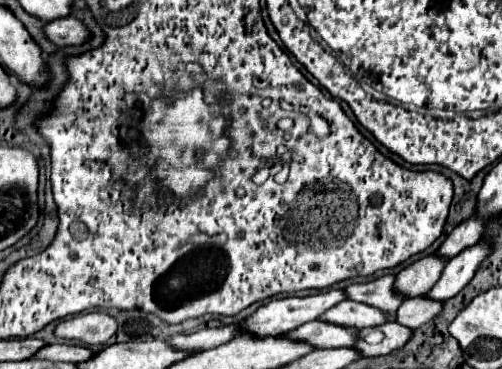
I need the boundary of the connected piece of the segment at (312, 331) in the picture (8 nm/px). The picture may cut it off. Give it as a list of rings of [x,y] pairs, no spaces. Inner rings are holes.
[[[320,319],[304,323],[302,327],[290,333],[292,339],[308,341],[318,349],[326,347],[352,347],[354,339],[358,339],[356,327],[338,327],[334,323],[322,323]]]

